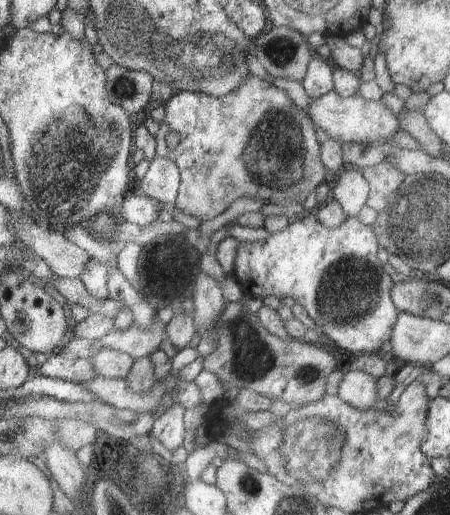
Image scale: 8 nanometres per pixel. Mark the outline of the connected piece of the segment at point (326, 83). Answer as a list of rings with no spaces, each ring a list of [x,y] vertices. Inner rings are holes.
[[[315,55],[311,60],[307,75],[301,82],[311,99],[321,99],[322,95],[335,90],[334,71],[336,67],[330,59]]]

